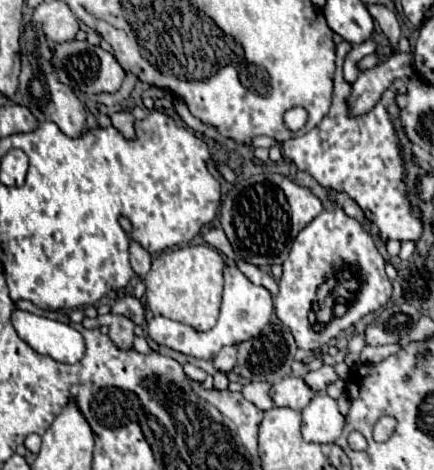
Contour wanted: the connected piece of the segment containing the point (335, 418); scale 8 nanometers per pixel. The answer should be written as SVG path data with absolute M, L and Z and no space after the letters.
M315 395L303 409L301 433L305 441L335 443L343 431L345 417L337 409L337 401L329 395Z

